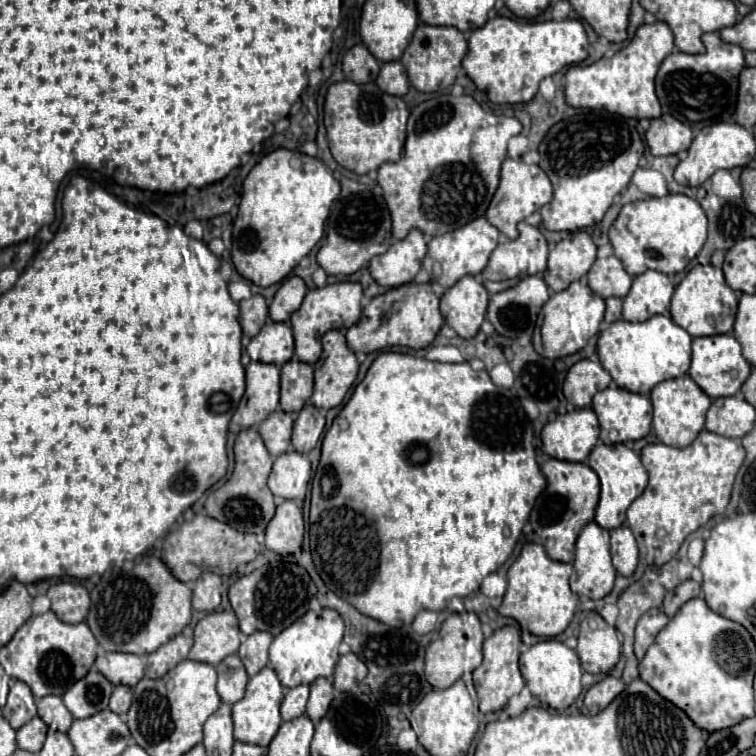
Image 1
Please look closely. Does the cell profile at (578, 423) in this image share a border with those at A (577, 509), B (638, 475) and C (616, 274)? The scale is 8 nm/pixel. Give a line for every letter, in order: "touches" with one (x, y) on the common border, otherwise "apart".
A: touches (568, 461)
B: touches (591, 451)
C: apart

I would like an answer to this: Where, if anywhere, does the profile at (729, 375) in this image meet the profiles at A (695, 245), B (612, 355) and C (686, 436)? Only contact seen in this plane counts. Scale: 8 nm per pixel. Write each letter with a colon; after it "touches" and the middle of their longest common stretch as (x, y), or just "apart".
A: apart
B: touches (691, 356)
C: touches (699, 387)

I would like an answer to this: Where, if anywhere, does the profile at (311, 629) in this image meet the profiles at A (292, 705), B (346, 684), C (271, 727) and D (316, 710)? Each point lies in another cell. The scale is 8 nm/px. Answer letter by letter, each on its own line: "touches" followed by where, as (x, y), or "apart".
A: touches (297, 685)
B: touches (334, 668)
C: touches (276, 675)
D: touches (322, 677)

